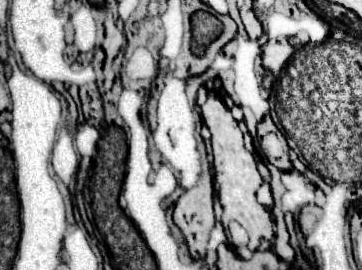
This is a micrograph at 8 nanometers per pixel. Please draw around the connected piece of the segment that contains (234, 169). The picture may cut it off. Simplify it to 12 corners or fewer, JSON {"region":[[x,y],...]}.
{"region":[[220,78],[202,118],[212,134],[224,218],[256,248],[274,240],[272,216],[256,202],[262,184],[242,132],[222,102]]}

